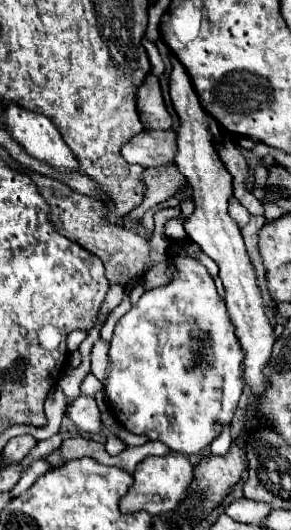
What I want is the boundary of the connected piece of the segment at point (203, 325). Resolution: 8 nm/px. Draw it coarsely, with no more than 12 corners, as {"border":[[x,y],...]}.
{"border":[[211,275],[119,319],[109,409],[187,455],[233,419],[245,357]]}

